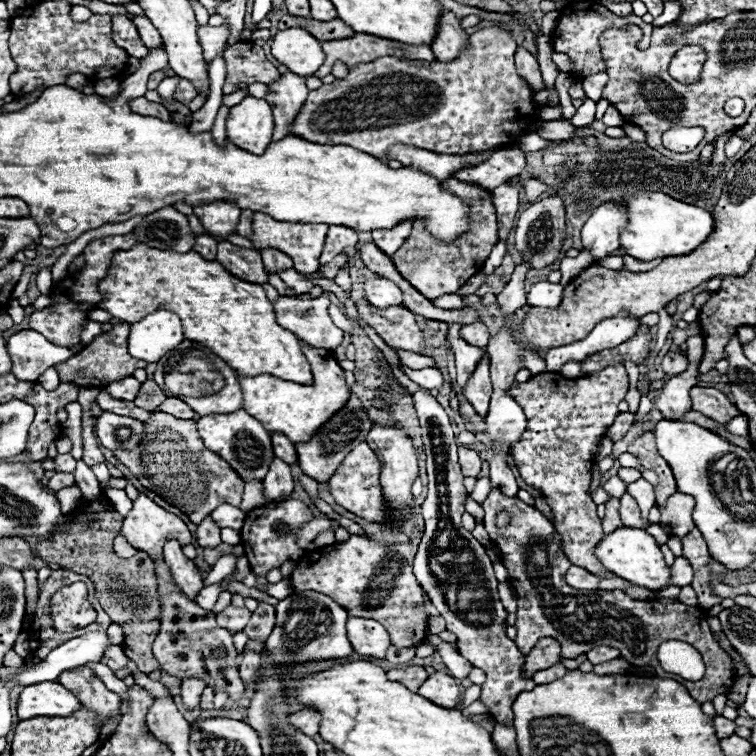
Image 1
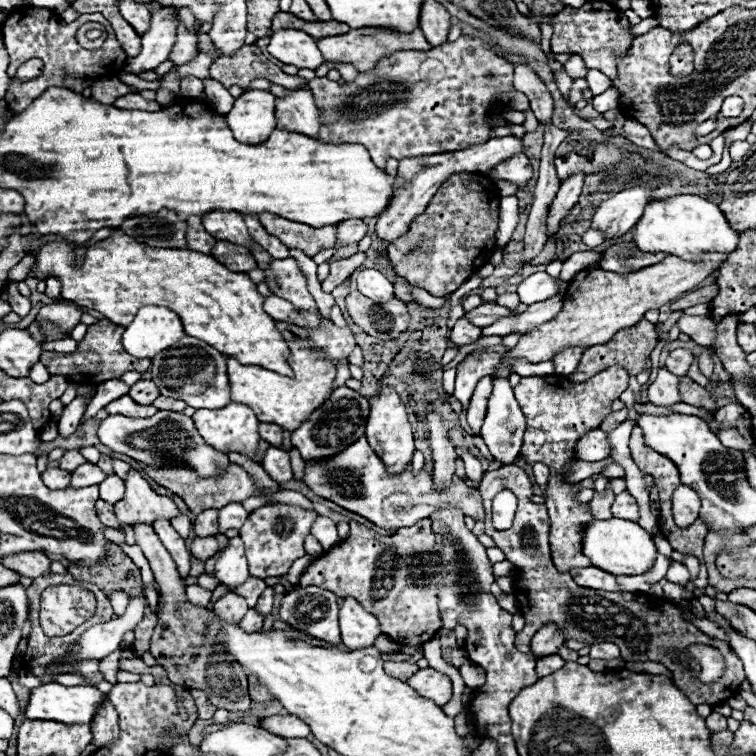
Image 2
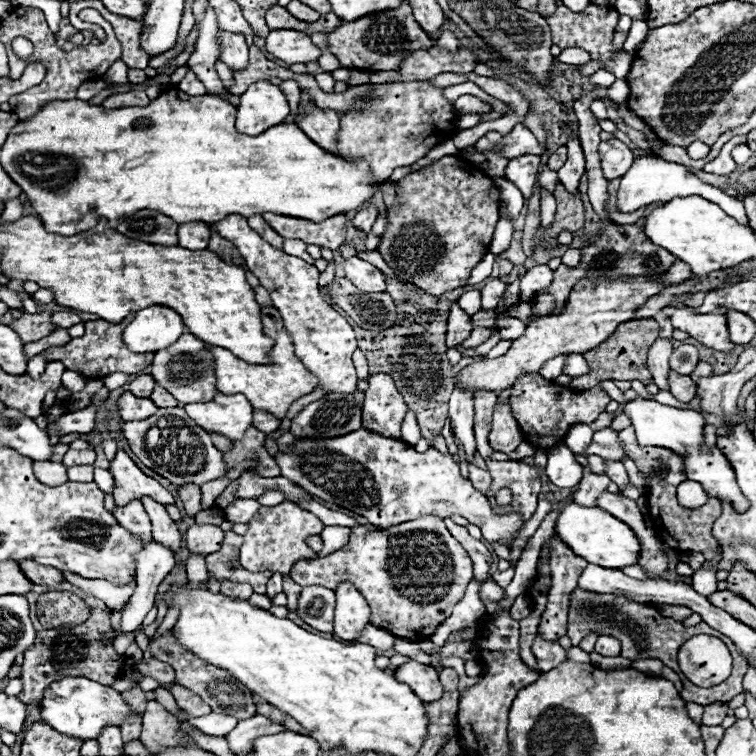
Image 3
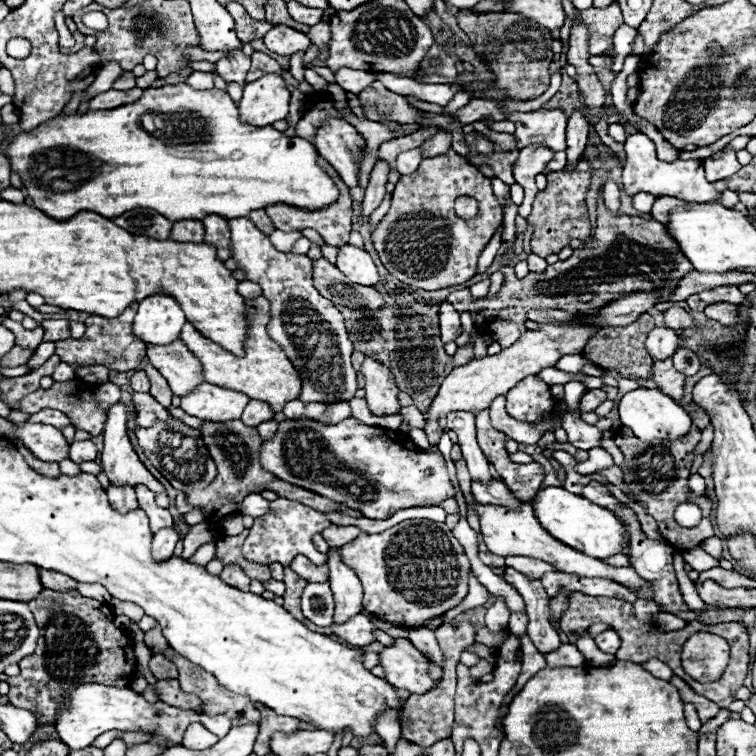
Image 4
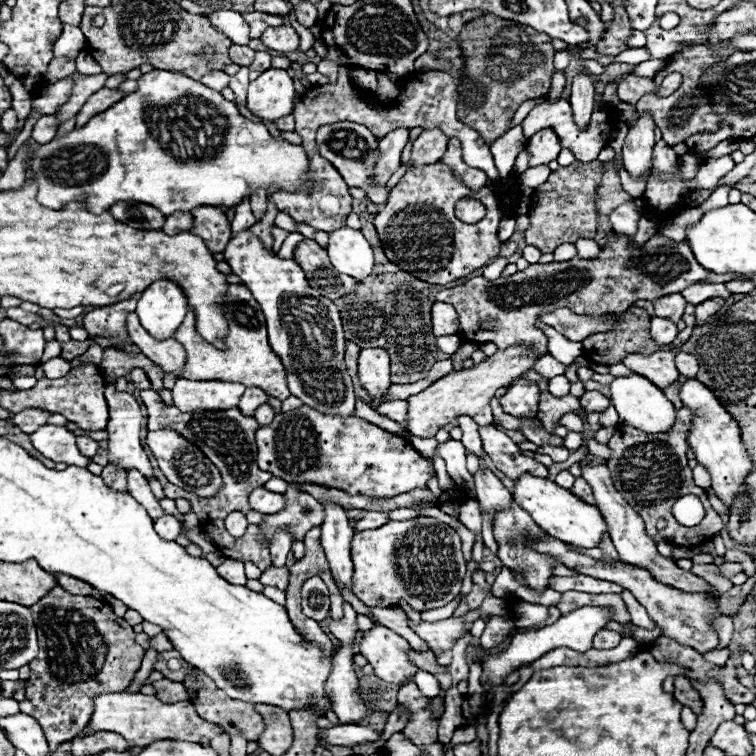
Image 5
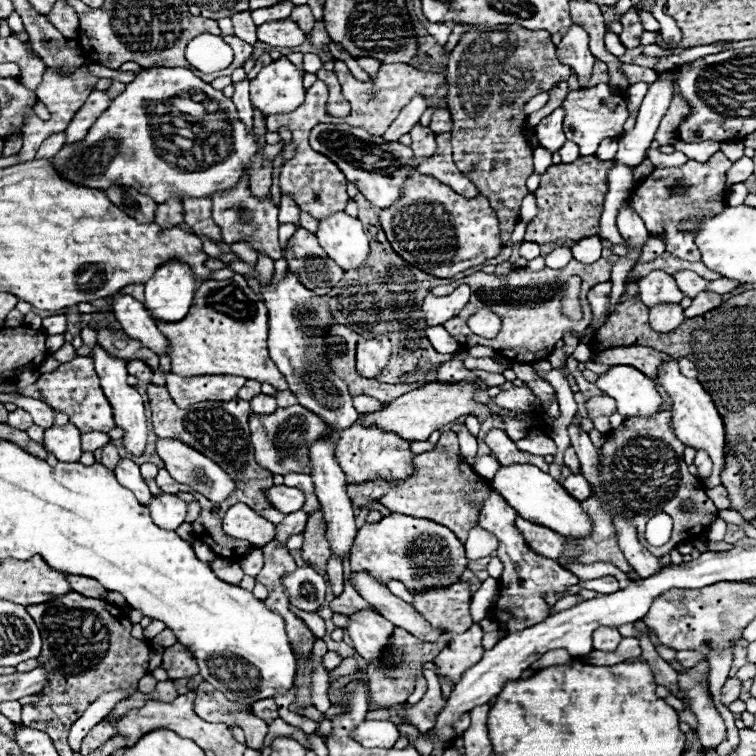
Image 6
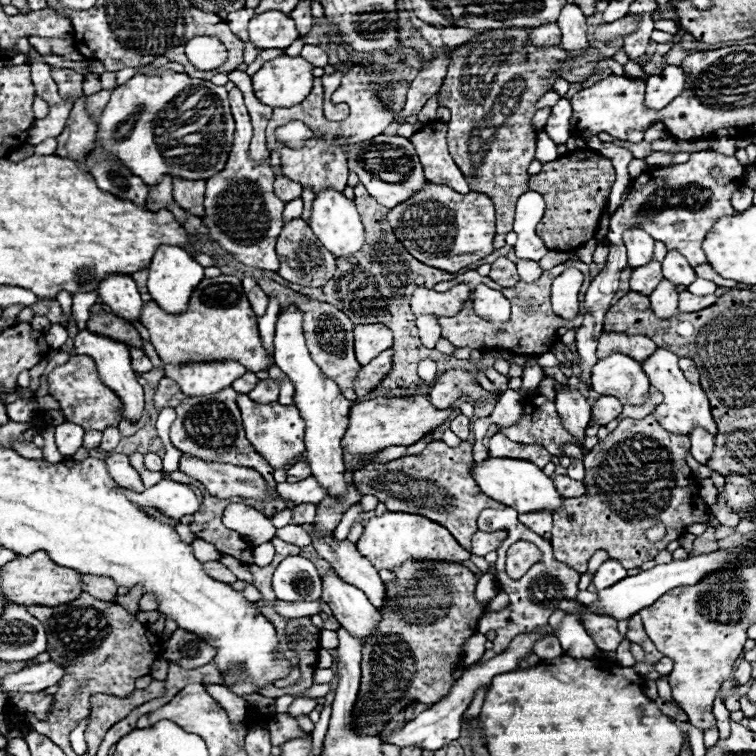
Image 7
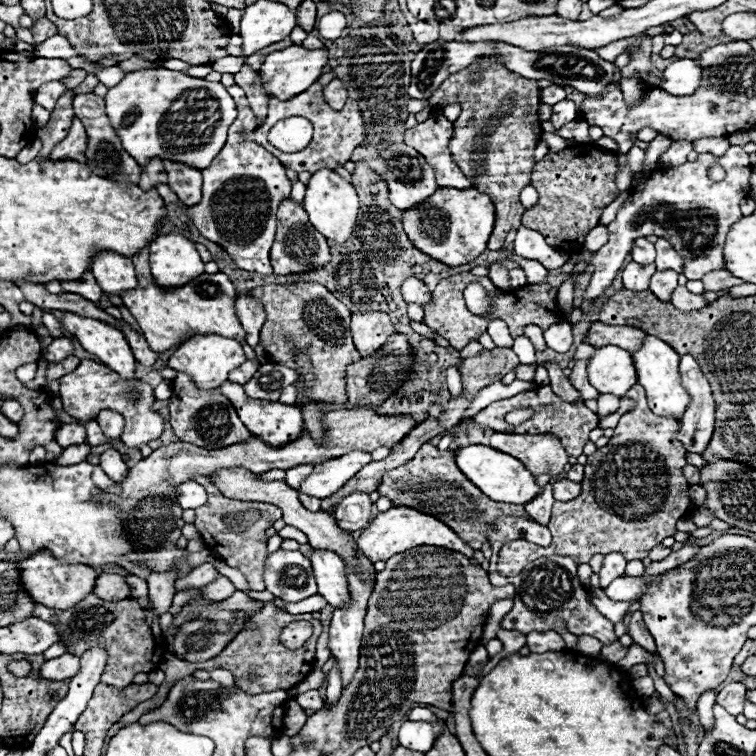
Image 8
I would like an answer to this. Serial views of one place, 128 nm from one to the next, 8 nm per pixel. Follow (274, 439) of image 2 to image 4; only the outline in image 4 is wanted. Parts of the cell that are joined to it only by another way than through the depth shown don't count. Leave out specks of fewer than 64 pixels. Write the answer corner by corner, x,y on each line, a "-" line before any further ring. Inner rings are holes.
250,400
248,406
244,408
242,412
242,422
248,424
248,426
258,426
260,422
266,422
274,416
274,412
270,410
270,406
266,402
260,402
260,400

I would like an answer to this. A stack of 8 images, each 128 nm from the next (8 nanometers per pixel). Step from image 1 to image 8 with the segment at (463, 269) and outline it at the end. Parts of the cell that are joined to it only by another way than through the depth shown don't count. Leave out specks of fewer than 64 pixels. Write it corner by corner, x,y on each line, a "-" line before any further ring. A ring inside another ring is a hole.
440,188
420,206
406,210
402,216
402,224
412,244
424,254
448,266
460,266
472,262
486,250
488,238
494,228
494,204
484,192
476,188

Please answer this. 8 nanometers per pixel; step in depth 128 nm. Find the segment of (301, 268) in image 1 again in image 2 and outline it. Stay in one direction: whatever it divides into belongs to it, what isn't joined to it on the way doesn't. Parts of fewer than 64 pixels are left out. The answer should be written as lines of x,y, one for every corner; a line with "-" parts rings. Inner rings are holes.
262,212
258,214
258,218
272,236
278,236
288,248
304,250
308,256
314,256
316,252
326,248
334,248
336,244
336,226
302,226
300,222
280,218
270,212

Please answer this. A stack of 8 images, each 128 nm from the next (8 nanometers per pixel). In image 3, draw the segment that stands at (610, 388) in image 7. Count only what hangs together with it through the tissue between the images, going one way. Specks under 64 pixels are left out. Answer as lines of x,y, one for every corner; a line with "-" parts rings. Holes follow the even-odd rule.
634,398
622,406
622,412
630,418
640,446
662,446
668,450
678,452
686,460
686,476
690,480
696,480
702,484
708,496
714,496
718,500
728,500
736,506
736,510
746,510
748,500
742,496
736,476
724,454
720,454
718,448
708,452
704,444
704,418
696,410
682,410
674,406
660,404
656,400
644,400
644,398

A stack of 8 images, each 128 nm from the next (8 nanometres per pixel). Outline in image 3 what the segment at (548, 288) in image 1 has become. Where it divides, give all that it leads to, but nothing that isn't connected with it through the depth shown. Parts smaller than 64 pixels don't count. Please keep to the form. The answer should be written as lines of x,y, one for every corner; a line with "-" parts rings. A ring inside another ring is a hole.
538,264
534,268
530,268
522,280
520,280
520,290
522,290
522,296
524,300
532,300
532,296
538,292
538,290
544,290
548,288
552,282
552,270
546,266
546,264

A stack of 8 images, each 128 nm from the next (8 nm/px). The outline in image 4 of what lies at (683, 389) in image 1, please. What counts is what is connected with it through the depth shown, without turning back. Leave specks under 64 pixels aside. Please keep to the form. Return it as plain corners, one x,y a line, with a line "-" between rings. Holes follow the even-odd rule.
656,326
648,338
646,338
646,350
654,360
664,360
676,352
678,346
678,336
672,328

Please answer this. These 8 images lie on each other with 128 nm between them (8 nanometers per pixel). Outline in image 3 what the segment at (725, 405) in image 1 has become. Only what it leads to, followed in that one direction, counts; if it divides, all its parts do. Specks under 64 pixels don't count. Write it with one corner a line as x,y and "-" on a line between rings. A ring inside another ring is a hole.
670,370
668,374
668,384
670,384
670,392
678,402
690,402
692,398
696,398
696,384
690,380
690,376
684,374
676,374
674,370

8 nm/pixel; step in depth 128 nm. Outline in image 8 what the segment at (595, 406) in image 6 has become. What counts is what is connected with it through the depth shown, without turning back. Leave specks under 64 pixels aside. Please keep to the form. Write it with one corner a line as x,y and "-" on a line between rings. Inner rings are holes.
600,394
600,398
598,398
598,416
604,418
604,416
616,412
616,410
618,410
618,402
620,402
618,396
612,396
612,394

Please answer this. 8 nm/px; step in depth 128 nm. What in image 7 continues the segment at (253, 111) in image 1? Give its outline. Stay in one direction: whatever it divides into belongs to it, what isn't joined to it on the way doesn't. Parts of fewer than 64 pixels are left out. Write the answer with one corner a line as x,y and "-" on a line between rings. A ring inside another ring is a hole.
278,56
252,76
254,94
272,108
300,104
312,90
312,70
314,66
302,56

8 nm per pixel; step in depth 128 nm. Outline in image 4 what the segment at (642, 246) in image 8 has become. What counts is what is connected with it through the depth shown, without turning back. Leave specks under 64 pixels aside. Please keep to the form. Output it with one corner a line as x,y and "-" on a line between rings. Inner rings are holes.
606,182
604,184
604,204
606,204
606,208
610,210
610,212
616,212
616,214
620,214
620,188
618,188
618,184
614,184
614,182

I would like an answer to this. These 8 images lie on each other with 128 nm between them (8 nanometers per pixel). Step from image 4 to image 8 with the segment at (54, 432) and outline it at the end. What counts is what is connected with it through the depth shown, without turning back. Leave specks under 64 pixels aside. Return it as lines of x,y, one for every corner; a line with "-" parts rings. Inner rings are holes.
64,424
58,432
56,432
56,442
62,448
74,446
74,444
84,444
86,438
86,430
82,424

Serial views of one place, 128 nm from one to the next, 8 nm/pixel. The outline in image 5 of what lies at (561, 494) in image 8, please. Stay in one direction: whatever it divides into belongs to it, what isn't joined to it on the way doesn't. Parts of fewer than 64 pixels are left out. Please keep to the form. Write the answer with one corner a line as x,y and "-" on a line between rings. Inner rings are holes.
576,478
576,482
574,482
574,486
570,488
570,492
576,494
578,498
582,498
582,500
588,502
588,504
596,504
596,500
594,500
594,496
592,496
592,488
588,486
588,482
586,482
584,478

